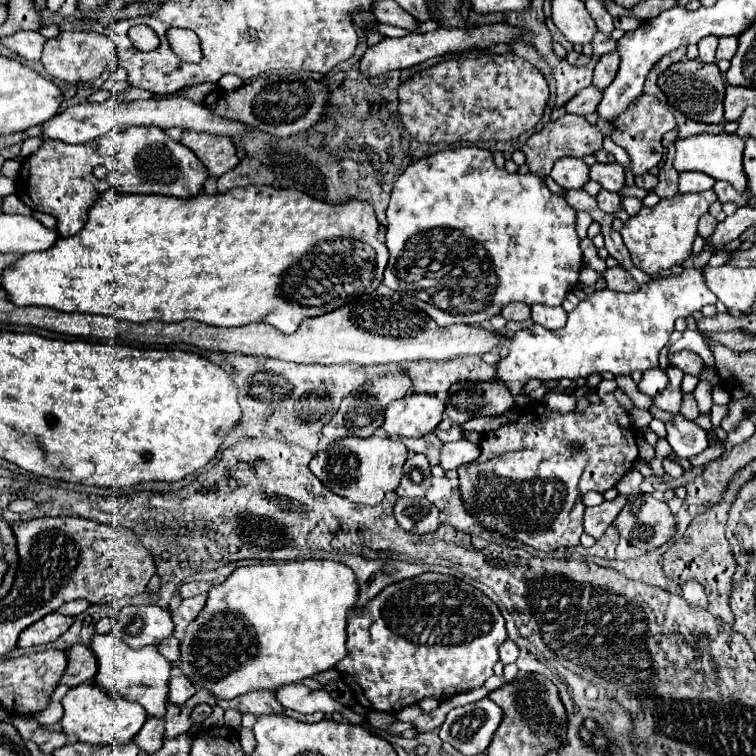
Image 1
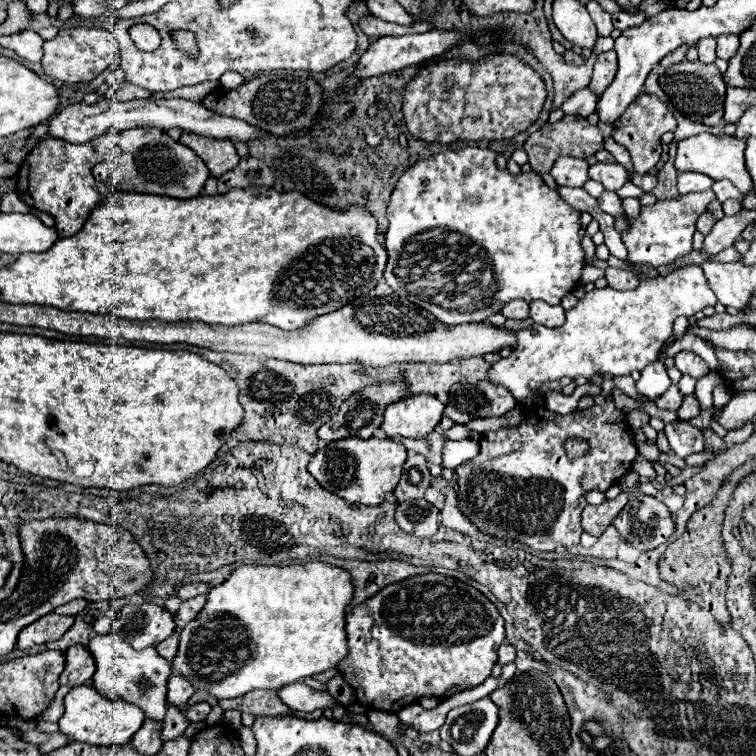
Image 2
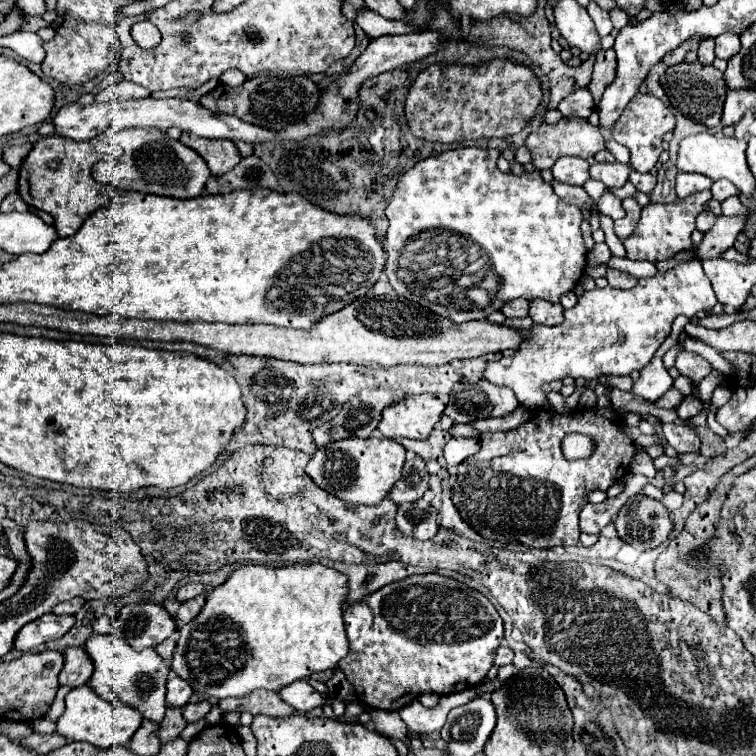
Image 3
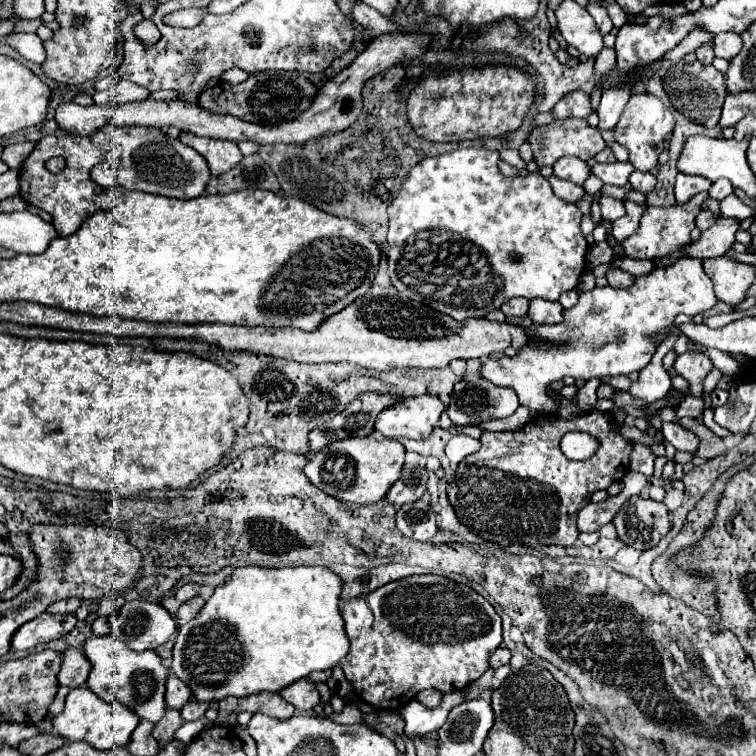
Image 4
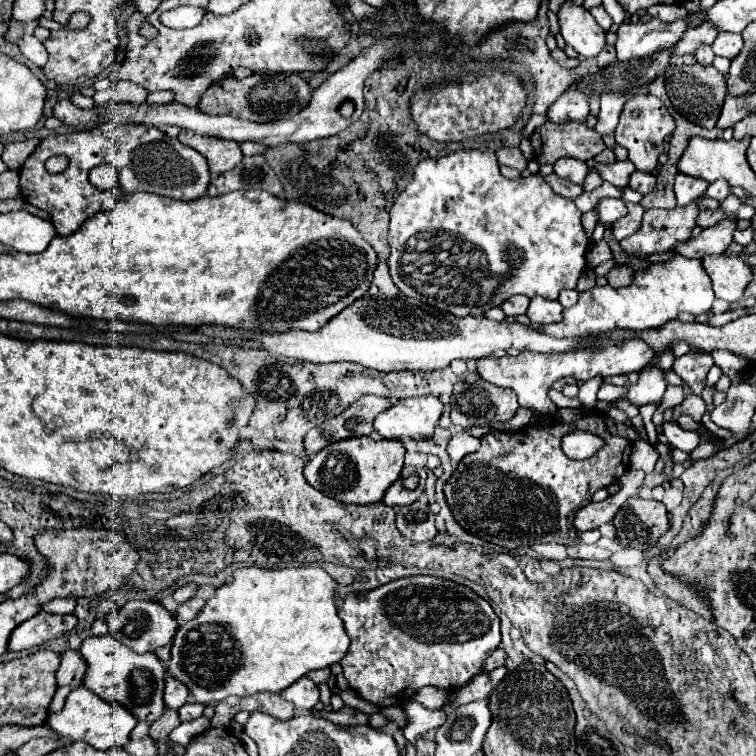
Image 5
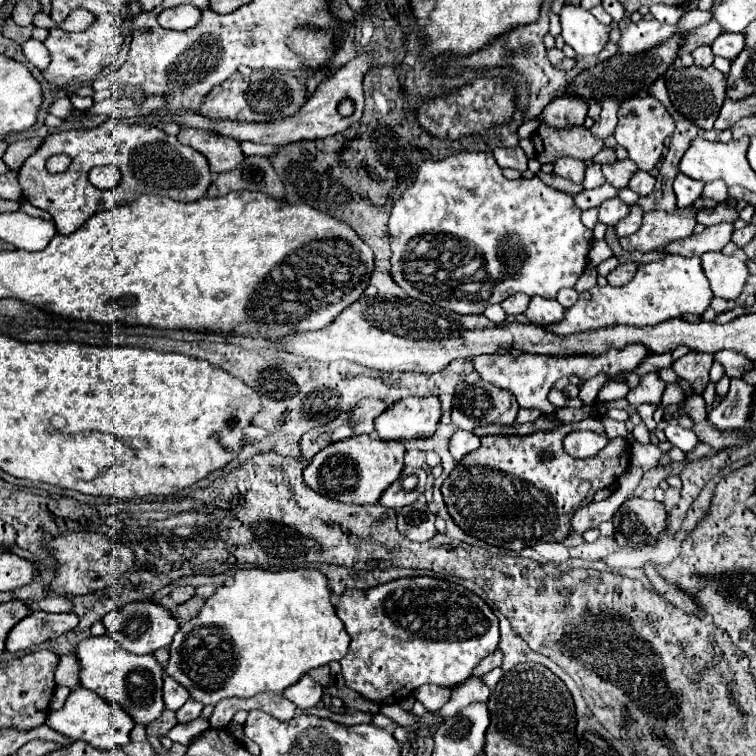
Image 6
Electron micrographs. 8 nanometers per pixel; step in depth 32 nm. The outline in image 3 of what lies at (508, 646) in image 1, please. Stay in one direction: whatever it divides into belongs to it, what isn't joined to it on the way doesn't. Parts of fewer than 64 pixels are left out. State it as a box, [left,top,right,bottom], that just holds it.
[494,646,514,666]

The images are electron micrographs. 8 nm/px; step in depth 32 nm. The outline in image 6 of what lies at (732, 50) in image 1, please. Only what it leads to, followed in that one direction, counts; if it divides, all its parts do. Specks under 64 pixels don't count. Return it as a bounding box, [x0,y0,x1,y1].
[712,32,744,60]

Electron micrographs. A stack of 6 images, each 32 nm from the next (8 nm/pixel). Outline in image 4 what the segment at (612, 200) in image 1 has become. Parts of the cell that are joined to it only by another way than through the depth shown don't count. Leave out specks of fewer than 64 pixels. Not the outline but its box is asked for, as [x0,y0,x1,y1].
[598,196,626,220]

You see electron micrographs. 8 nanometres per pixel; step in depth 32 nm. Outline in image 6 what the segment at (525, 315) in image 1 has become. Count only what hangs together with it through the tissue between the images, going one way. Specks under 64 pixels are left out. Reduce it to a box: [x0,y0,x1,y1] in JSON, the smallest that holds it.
[502,294,530,316]

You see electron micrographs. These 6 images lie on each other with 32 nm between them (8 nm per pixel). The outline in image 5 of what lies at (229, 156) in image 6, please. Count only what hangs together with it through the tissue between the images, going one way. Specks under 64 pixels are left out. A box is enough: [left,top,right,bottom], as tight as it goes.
[178,130,244,176]

